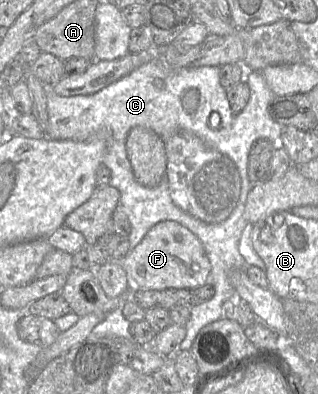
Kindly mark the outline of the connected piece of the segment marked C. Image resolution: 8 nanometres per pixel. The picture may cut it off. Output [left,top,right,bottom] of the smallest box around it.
[44,51,282,350]

